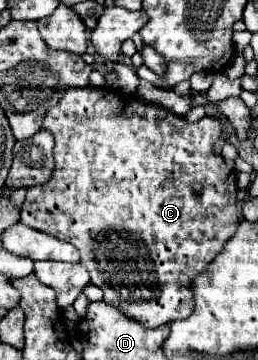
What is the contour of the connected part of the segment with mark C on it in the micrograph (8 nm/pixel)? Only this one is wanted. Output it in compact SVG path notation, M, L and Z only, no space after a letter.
M87 85L87 87L67 87L63 91L61 101L45 113L41 129L53 133L55 137L55 149L53 149L55 171L45 185L35 185L27 189L27 197L21 207L21 221L37 231L49 233L61 241L69 241L71 245L75 245L81 253L81 265L87 267L91 275L91 283L103 289L103 301L117 307L125 317L135 319L145 327L159 327L159 325L167 325L171 321L185 319L187 315L191 315L191 291L189 291L191 277L207 269L207 263L213 261L213 257L219 253L223 243L235 233L241 221L239 207L237 207L237 175L225 165L223 157L213 151L213 145L225 135L223 121L219 117L205 115L203 119L191 123L185 117L175 115L167 107L161 107L155 103L153 105L141 103L135 97L123 95L111 87Z

